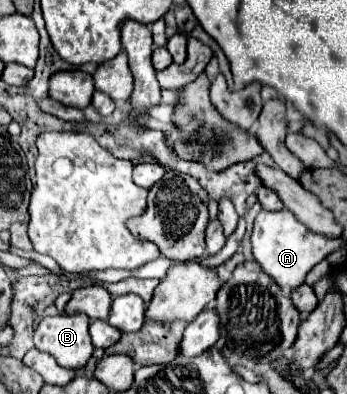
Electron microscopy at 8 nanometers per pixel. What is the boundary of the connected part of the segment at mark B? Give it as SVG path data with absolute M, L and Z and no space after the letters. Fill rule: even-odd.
M83 313L41 319L33 341L35 349L53 355L55 361L67 369L83 367L93 353L89 319Z

